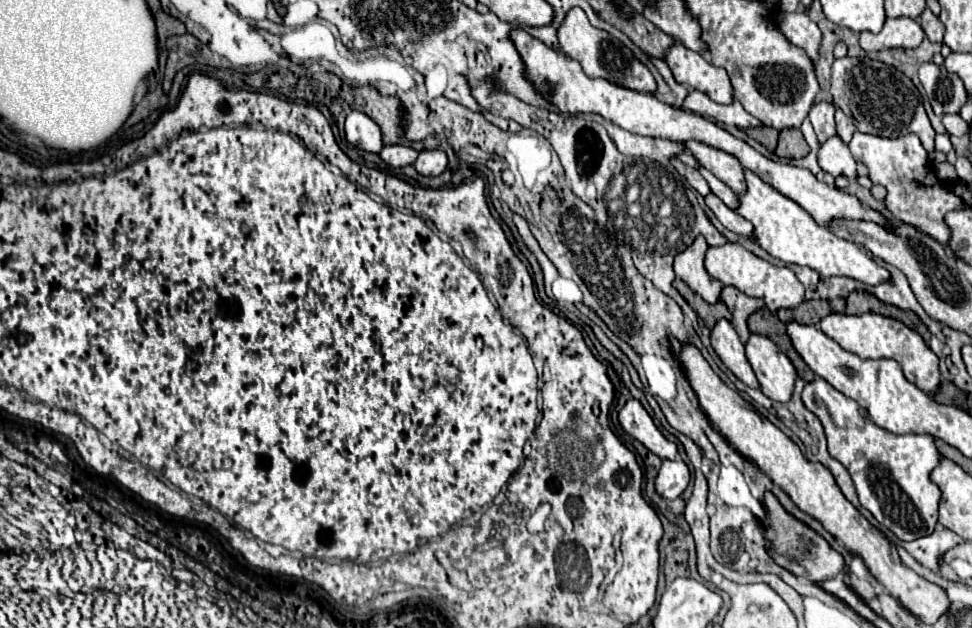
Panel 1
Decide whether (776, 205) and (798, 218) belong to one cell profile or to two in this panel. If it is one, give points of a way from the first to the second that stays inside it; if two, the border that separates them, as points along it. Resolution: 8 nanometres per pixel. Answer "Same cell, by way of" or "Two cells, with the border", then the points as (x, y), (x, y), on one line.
Same cell, by way of (788, 217)

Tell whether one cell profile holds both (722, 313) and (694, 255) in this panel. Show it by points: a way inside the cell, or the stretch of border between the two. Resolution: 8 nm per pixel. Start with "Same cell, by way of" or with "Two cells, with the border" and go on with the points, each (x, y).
Two cells, with the border (677, 278), (688, 284), (689, 288), (693, 292), (698, 293), (706, 303), (715, 305), (720, 300)

